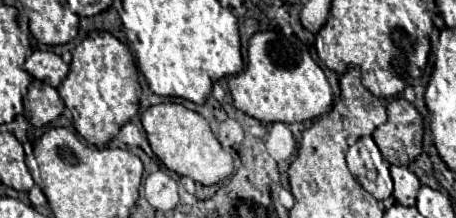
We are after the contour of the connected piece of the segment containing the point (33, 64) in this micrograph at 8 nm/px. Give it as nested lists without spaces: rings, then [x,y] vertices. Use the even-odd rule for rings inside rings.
[[[33,51],[33,55],[27,57],[23,69],[51,87],[59,87],[59,83],[69,73],[67,63],[53,51]]]

